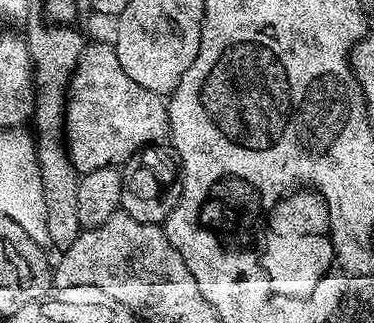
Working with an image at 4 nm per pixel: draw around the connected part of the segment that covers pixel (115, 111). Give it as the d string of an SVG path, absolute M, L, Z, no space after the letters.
M86 42L85 52L73 70L67 92L65 108L65 138L69 148L69 160L81 175L91 173L95 169L117 167L123 165L138 151L157 145L169 134L169 108L166 100L160 95L151 93L151 89L143 89L143 85L135 85L127 73L123 73L123 65L119 65L117 48L112 42Z

